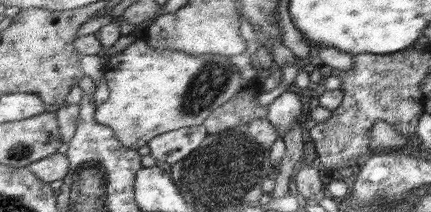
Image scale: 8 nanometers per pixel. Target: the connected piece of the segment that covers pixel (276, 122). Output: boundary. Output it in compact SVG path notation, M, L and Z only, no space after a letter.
M287 90L270 103L267 109L266 120L276 128L278 136L282 138L296 124L300 116L300 110L303 109L301 96Z

